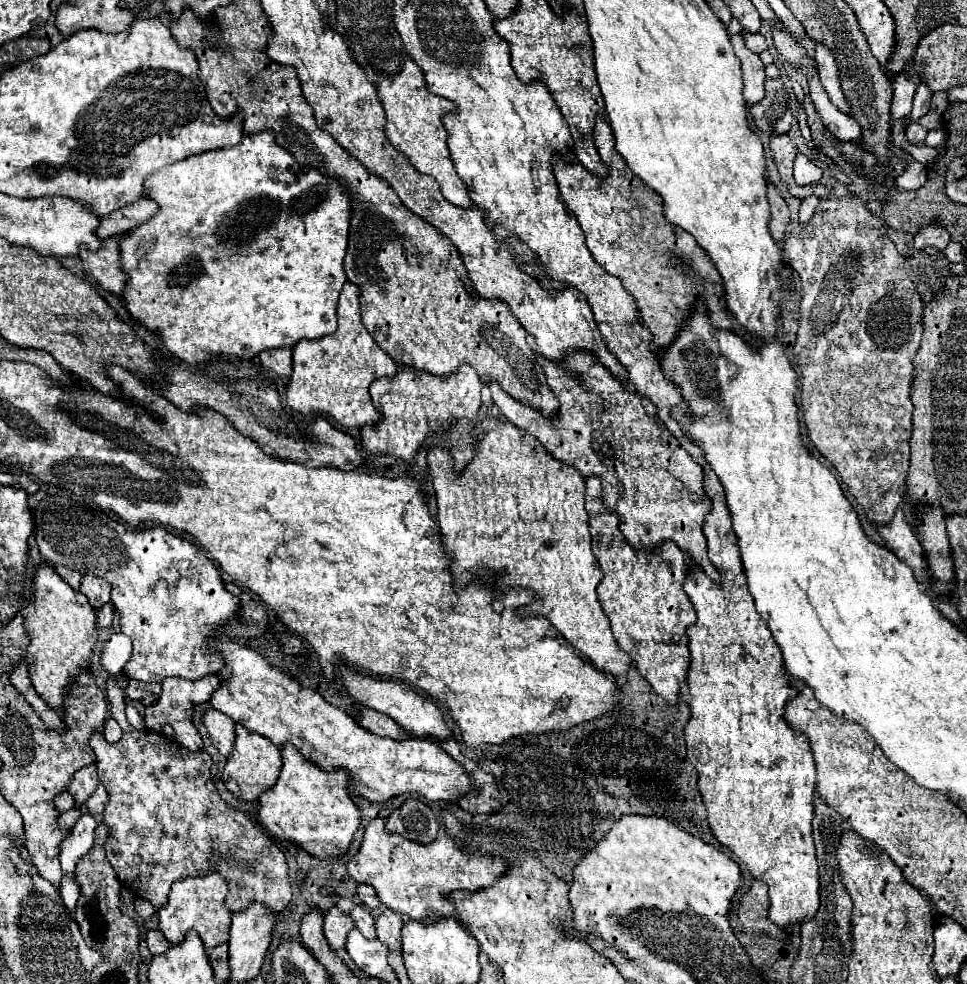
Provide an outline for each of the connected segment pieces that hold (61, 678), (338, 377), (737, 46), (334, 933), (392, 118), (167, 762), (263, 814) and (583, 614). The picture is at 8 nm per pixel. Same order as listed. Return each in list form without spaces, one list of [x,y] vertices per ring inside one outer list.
[[[39,563],[33,577],[33,617],[23,619],[25,633],[29,635],[29,645],[25,649],[23,661],[27,663],[31,683],[37,695],[53,709],[61,709],[69,685],[81,669],[89,667],[91,653],[95,649],[97,625],[95,609],[89,605],[87,597],[71,589],[51,565]]]
[[[345,283],[337,305],[339,327],[333,335],[315,341],[299,341],[293,351],[293,375],[287,385],[285,403],[307,417],[329,417],[341,427],[375,425],[379,413],[371,403],[369,385],[379,377],[393,377],[397,373],[395,361],[375,343],[361,323],[359,287]]]
[[[733,35],[731,37],[731,45],[735,49],[735,55],[741,61],[741,71],[743,71],[743,97],[745,97],[745,105],[751,107],[755,103],[759,103],[765,95],[763,83],[765,83],[765,67],[759,59],[759,55],[751,53],[745,47],[743,35]]]
[[[331,907],[325,915],[325,925],[323,925],[323,931],[325,931],[325,937],[331,945],[333,951],[337,949],[343,949],[345,947],[345,939],[347,939],[347,933],[355,927],[355,923],[351,921],[351,917],[347,913],[343,913],[339,907]]]
[[[407,59],[407,63],[403,65],[403,69],[397,75],[383,77],[379,81],[377,93],[379,93],[379,101],[387,115],[385,127],[387,127],[387,137],[391,141],[391,145],[397,151],[405,153],[405,157],[411,161],[411,165],[419,173],[431,175],[439,183],[441,193],[447,201],[451,201],[453,205],[459,205],[459,207],[473,207],[467,187],[453,167],[453,161],[451,161],[451,155],[447,149],[447,133],[445,133],[445,127],[441,121],[443,115],[457,113],[457,107],[451,101],[429,93],[419,65],[415,65],[415,61],[411,61],[411,59]]]
[[[111,701],[111,715],[121,725],[123,737],[119,743],[109,745],[101,733],[91,737],[91,747],[97,755],[99,781],[107,787],[109,805],[103,813],[105,823],[111,829],[107,839],[107,859],[117,871],[119,881],[133,895],[147,899],[153,907],[167,905],[169,889],[183,877],[205,877],[219,873],[229,881],[227,909],[231,913],[245,911],[251,903],[267,903],[273,911],[283,911],[291,901],[291,885],[287,875],[287,861],[281,849],[265,835],[265,831],[249,821],[243,813],[227,805],[211,779],[211,757],[205,751],[189,751],[163,733],[131,727],[125,719],[125,701]]]
[[[293,745],[281,747],[283,767],[277,783],[259,797],[259,819],[277,839],[295,841],[311,857],[341,857],[359,827],[359,809],[347,791],[347,775],[341,771],[327,773],[309,763]]]
[[[487,415],[479,421],[479,425],[475,427],[475,451],[477,451],[477,457],[471,459],[467,463],[467,467],[461,471],[461,473],[455,473],[453,469],[453,457],[449,453],[449,449],[445,447],[431,447],[429,453],[427,453],[427,465],[429,465],[429,473],[431,473],[431,481],[433,481],[433,487],[435,487],[435,495],[437,495],[437,521],[439,521],[439,527],[441,527],[441,535],[443,535],[443,545],[447,549],[447,553],[451,555],[451,571],[455,575],[455,585],[467,585],[473,577],[477,577],[477,571],[483,569],[483,567],[489,567],[489,571],[495,571],[495,579],[499,579],[503,585],[509,585],[509,587],[527,587],[531,591],[535,591],[541,599],[539,601],[533,601],[527,609],[523,609],[523,613],[535,613],[535,615],[543,615],[551,621],[551,625],[575,647],[579,649],[585,657],[591,659],[591,663],[601,669],[601,671],[607,671],[619,679],[623,679],[625,675],[625,667],[629,669],[631,667],[631,657],[619,649],[619,645],[611,633],[611,627],[609,627],[609,619],[607,615],[603,613],[603,607],[597,599],[597,585],[601,581],[601,569],[599,569],[599,563],[591,551],[591,531],[589,531],[589,519],[587,519],[587,511],[585,511],[585,492],[586,484],[585,479],[581,473],[572,466],[563,465],[563,461],[555,461],[547,449],[535,439],[531,437],[529,433],[523,433],[521,429],[517,429],[513,423],[509,421],[501,421],[501,417],[497,415]]]

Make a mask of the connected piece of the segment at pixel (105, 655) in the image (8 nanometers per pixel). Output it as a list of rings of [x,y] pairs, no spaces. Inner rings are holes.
[[[115,633],[107,641],[103,641],[101,667],[109,675],[119,675],[129,657],[131,657],[131,639],[127,635]]]

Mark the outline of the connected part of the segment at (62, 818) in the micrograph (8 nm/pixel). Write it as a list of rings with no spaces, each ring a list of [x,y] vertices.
[[[73,807],[73,809],[69,809],[67,813],[61,813],[61,815],[59,815],[59,825],[65,827],[65,829],[71,829],[81,815],[83,815],[81,809],[79,809],[79,807]]]

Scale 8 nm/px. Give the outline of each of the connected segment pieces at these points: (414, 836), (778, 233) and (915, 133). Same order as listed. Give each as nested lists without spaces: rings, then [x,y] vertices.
[[[407,801],[387,819],[387,831],[401,835],[413,843],[429,845],[437,839],[439,821],[429,805],[421,801]]]
[[[767,181],[767,201],[771,205],[771,219],[769,219],[771,237],[777,243],[781,243],[785,237],[787,223],[789,223],[789,209],[787,209],[783,197],[777,193],[777,189],[771,185],[771,181]]]
[[[913,123],[913,125],[907,127],[905,135],[907,135],[909,143],[913,143],[913,145],[923,145],[923,139],[925,139],[925,135],[927,135],[927,129],[921,127],[919,123]]]

